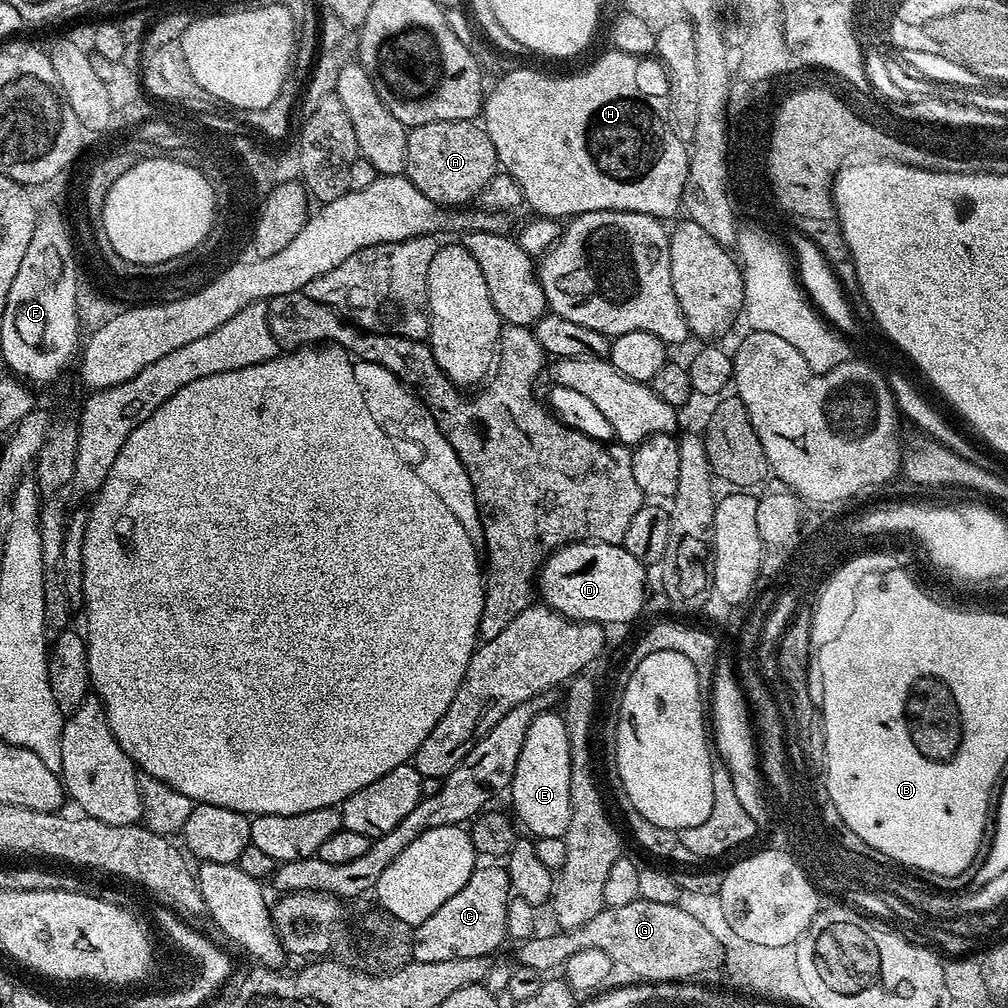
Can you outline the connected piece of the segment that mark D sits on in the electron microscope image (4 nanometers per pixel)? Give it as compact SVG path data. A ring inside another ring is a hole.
M577 542L557 548L544 561L538 572L538 596L547 607L571 620L590 620L594 624L624 624L632 620L644 608L644 572L645 565L634 558L619 544L598 544L595 542Z

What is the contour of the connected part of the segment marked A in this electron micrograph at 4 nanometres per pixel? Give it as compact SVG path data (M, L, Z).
M447 120L446 122L430 122L417 128L408 129L406 142L406 162L403 175L407 176L426 198L441 206L464 206L467 200L475 201L481 190L490 182L490 178L498 171L498 161L494 142L490 142L488 133L479 123L471 120Z

